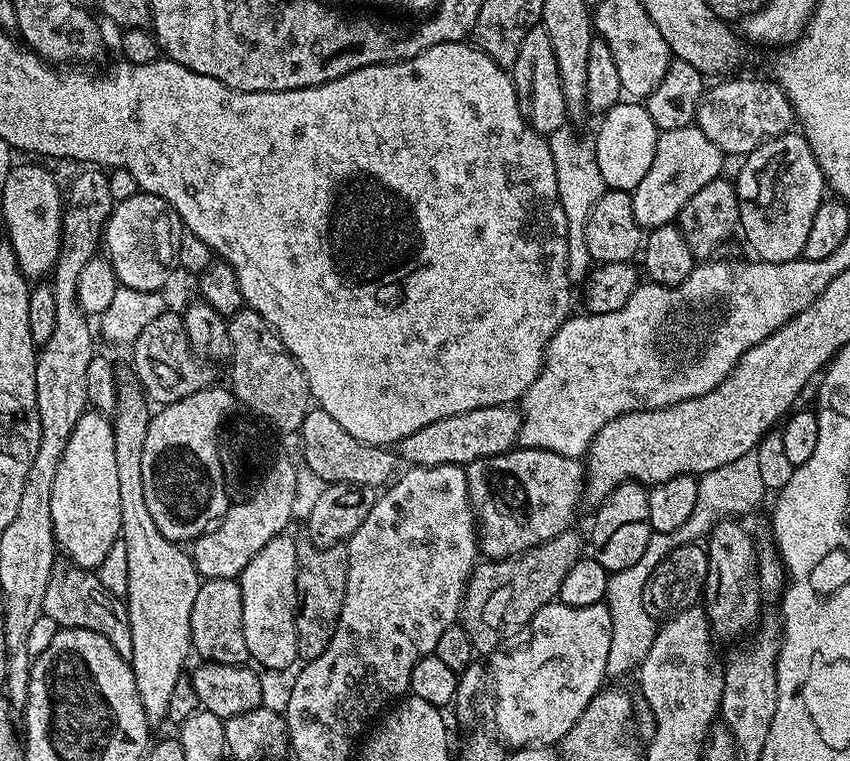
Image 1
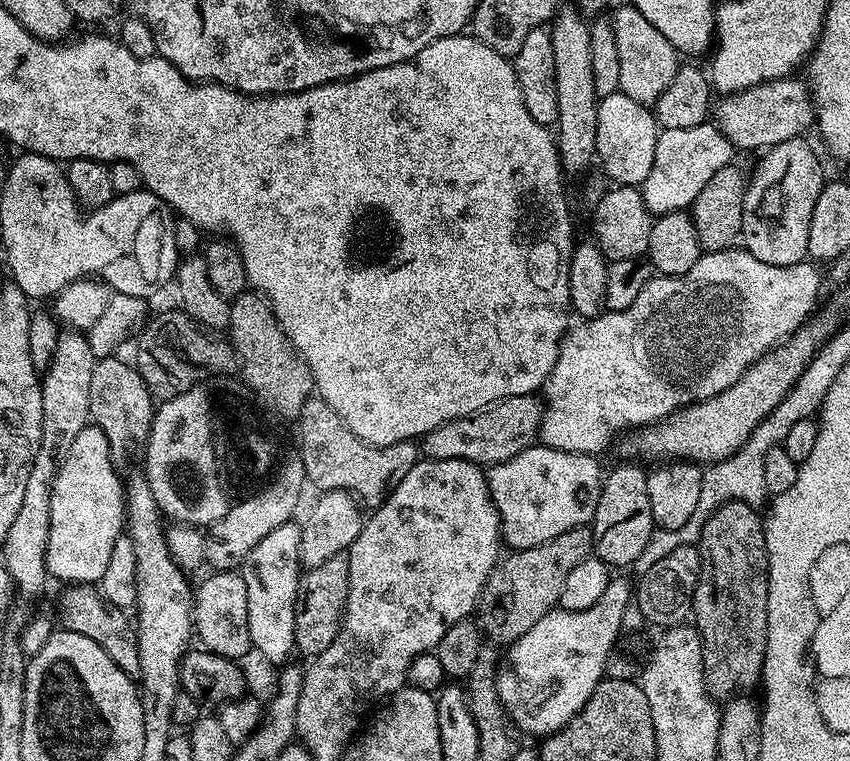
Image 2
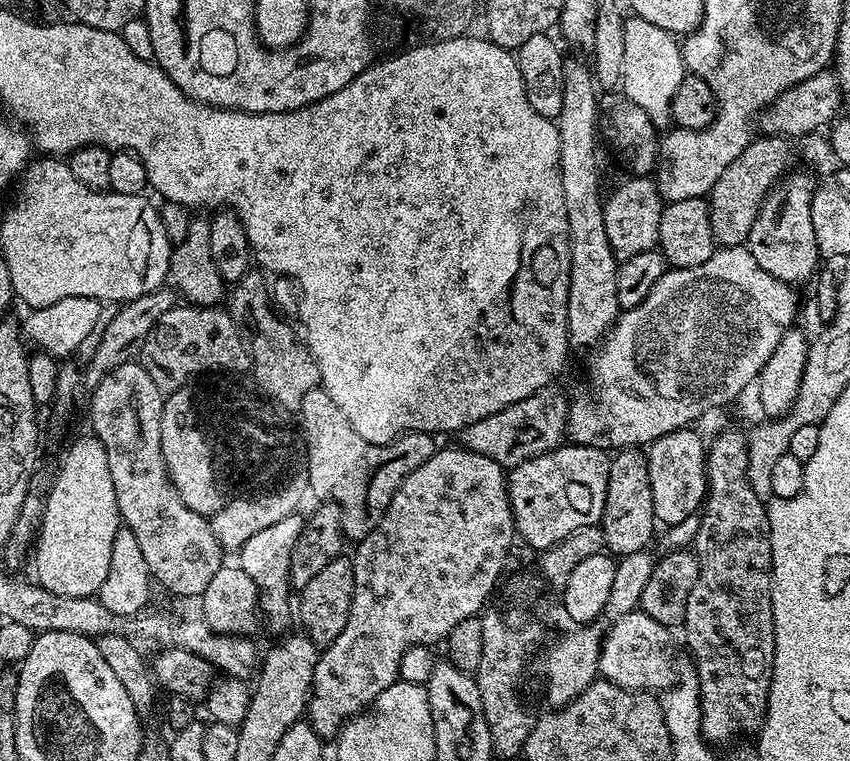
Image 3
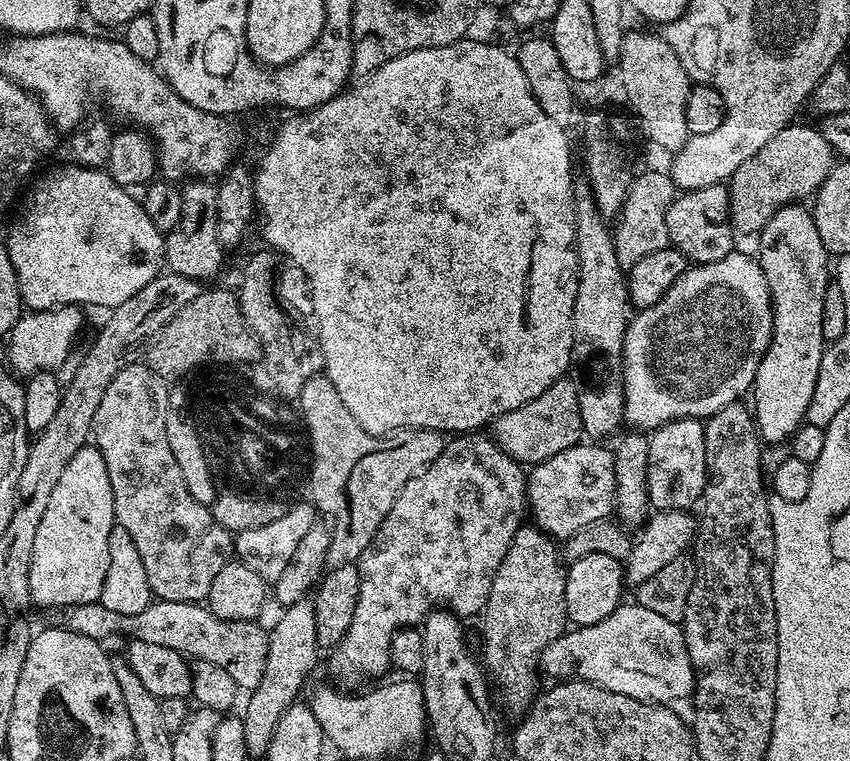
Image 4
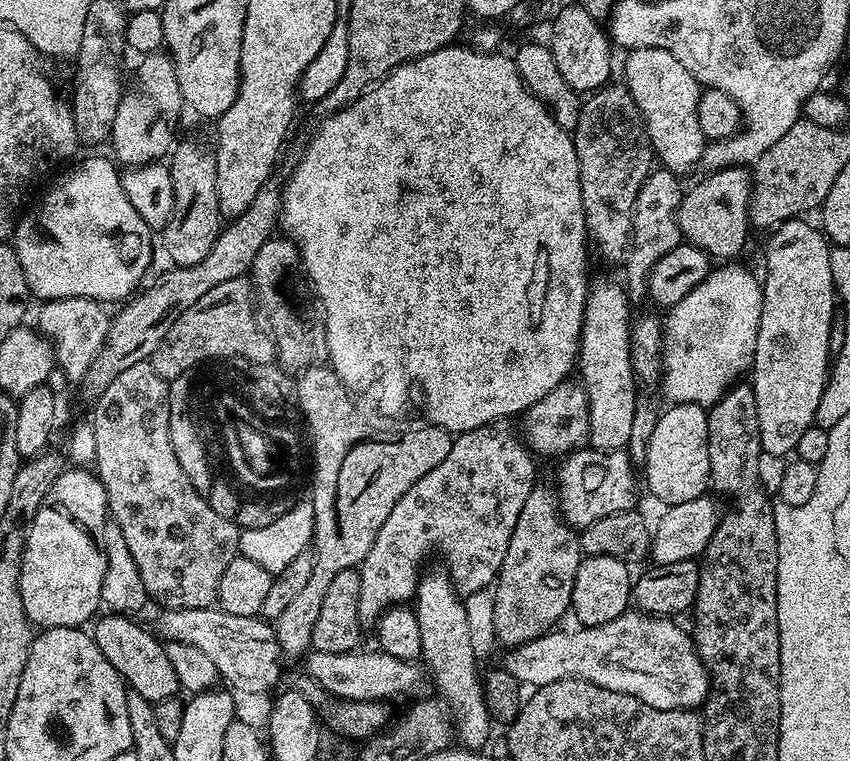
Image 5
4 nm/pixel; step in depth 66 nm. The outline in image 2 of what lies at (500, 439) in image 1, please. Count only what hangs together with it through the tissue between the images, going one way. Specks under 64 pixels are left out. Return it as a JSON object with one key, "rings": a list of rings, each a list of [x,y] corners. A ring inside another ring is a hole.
{"rings":[[[536,394],[511,396],[500,400],[474,413],[473,416],[464,416],[460,420],[447,420],[442,426],[430,430],[422,437],[423,455],[430,460],[446,458],[469,460],[481,466],[501,464],[537,443],[544,410],[545,405],[541,397]]]}

